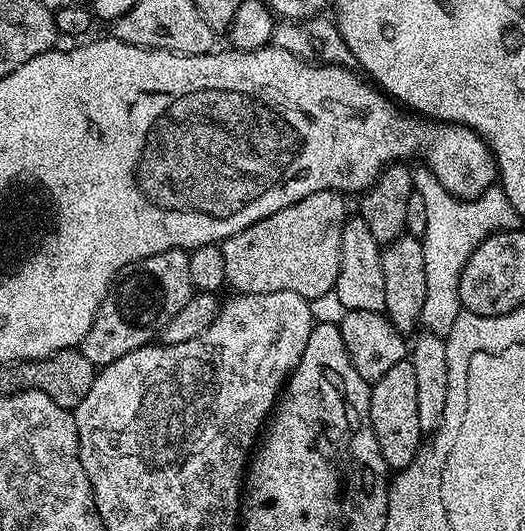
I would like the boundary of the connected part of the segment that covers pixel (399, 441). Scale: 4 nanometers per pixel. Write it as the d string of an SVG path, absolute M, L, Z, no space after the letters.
M409 358L402 359L400 365L392 365L392 369L370 387L370 420L376 433L376 445L380 445L380 457L384 457L391 472L402 471L418 455L424 443L416 402L416 373Z

